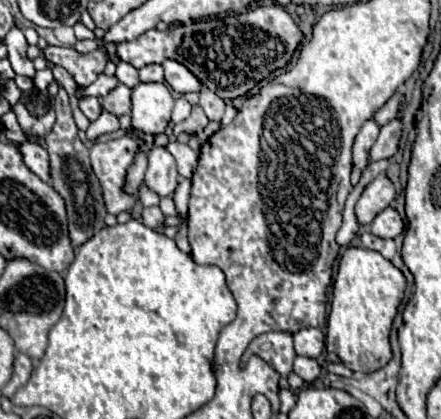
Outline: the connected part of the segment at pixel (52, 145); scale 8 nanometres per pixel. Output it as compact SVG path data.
M60 88L60 92L58 92L54 108L56 108L56 122L44 138L46 150L50 154L50 184L66 202L70 244L72 244L72 248L78 248L106 226L104 216L108 212L106 212L104 198L102 198L102 186L100 186L100 182L98 182L98 178L90 166L88 148L78 138L78 128L74 124L72 110L68 104L68 94L64 88Z

